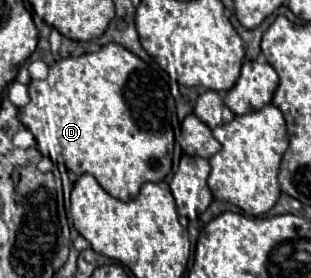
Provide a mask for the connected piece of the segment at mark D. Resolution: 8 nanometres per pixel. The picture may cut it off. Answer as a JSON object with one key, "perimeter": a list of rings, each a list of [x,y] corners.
{"perimeter":[[[114,42],[102,46],[98,52],[68,56],[54,62],[44,80],[28,84],[30,102],[20,110],[20,120],[34,134],[37,149],[52,162],[63,164],[76,176],[92,174],[100,186],[114,198],[128,202],[138,196],[142,184],[162,182],[170,172],[170,142],[174,150],[174,132],[170,118],[176,112],[170,86],[164,74],[154,72],[150,64]]]}

